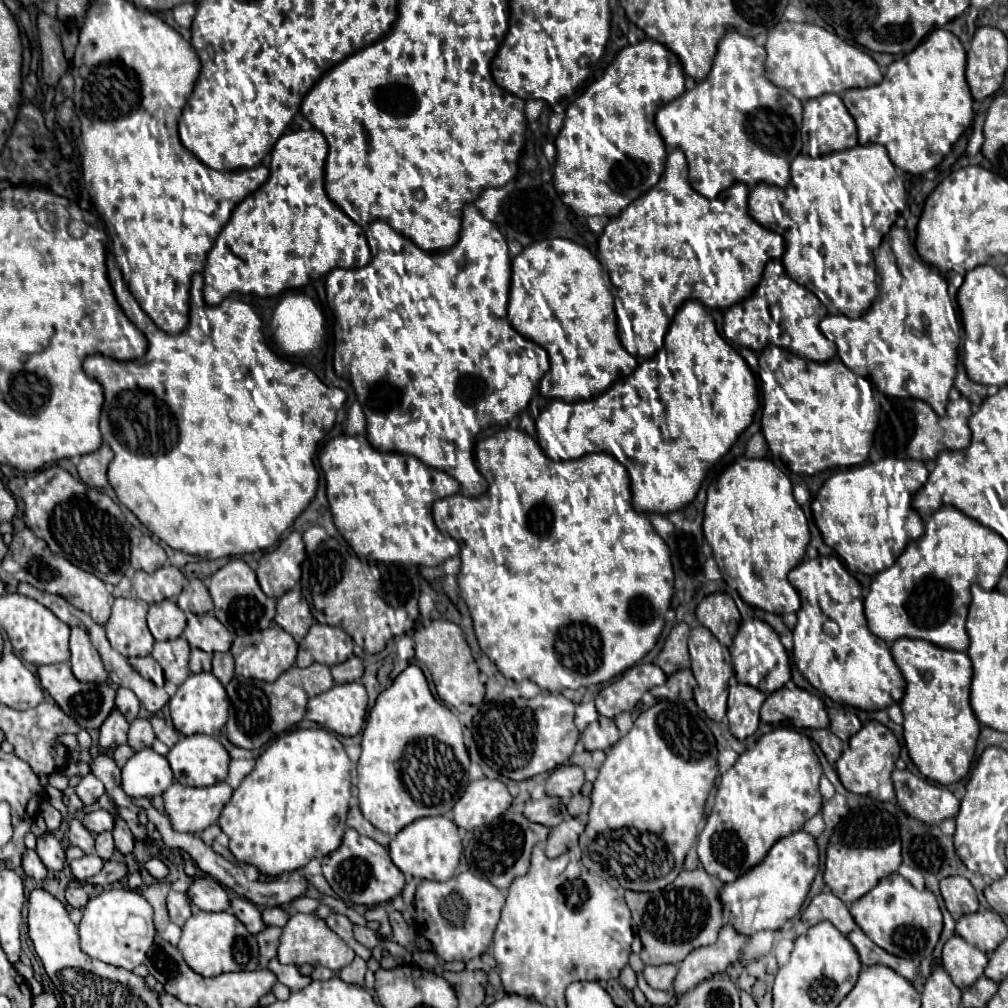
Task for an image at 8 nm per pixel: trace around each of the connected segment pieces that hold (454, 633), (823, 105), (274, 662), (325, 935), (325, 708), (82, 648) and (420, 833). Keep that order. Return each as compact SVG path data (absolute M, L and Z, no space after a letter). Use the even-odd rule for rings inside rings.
M434 620L430 626L418 628L414 632L414 650L418 662L430 670L442 702L458 708L460 704L480 704L484 700L484 684L478 678L478 666L458 624L450 620Z
M822 94L818 98L804 102L801 138L802 152L813 158L838 152L838 150L846 150L846 148L854 148L858 144L854 118L850 116L844 102L836 94Z
M272 624L266 630L248 634L248 636L236 636L236 640L232 644L236 674L244 676L244 678L264 680L264 682L274 682L284 670L288 670L296 660L296 652L298 652L298 644L294 642L294 638L276 624Z
M302 912L292 914L280 936L278 960L282 964L302 966L308 962L312 966L326 966L326 968L338 972L344 966L348 966L354 960L354 956L356 956L354 950L340 936L336 936L336 932L332 932L326 926L326 922L322 918L318 918L316 914L302 914Z
M360 682L336 684L308 700L306 718L342 736L356 736L364 724L366 706L368 696Z
M80 626L72 628L70 634L70 666L80 682L106 682L108 672L100 660L98 650L92 646L88 632Z
M446 816L420 818L402 828L388 846L392 862L408 876L416 876L422 880L438 880L444 882L454 876L454 870L462 856L462 842L458 834L458 826Z

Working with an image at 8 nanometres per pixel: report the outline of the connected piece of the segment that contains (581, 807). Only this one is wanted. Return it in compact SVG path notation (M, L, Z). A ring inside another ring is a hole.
M576 794L570 798L570 802L568 802L568 814L570 816L580 816L580 814L586 814L588 810L590 810L590 798L588 796Z

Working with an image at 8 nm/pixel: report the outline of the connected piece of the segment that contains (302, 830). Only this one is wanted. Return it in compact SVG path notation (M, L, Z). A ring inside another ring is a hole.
M324 728L292 730L266 746L258 756L254 770L234 790L230 802L220 814L220 828L230 838L230 850L238 862L258 866L268 876L280 876L304 868L312 858L324 858L340 846L346 830L346 814L350 800L350 768L340 740Z

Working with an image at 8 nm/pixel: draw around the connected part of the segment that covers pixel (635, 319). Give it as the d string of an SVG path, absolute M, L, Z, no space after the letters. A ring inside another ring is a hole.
M674 148L660 182L608 222L598 238L596 257L616 288L614 307L621 344L632 356L652 358L664 346L668 324L682 302L694 298L708 308L730 308L752 294L752 280L756 288L766 262L780 260L782 254L784 238L748 216L744 184L732 184L716 200L702 198L688 182L684 152Z

